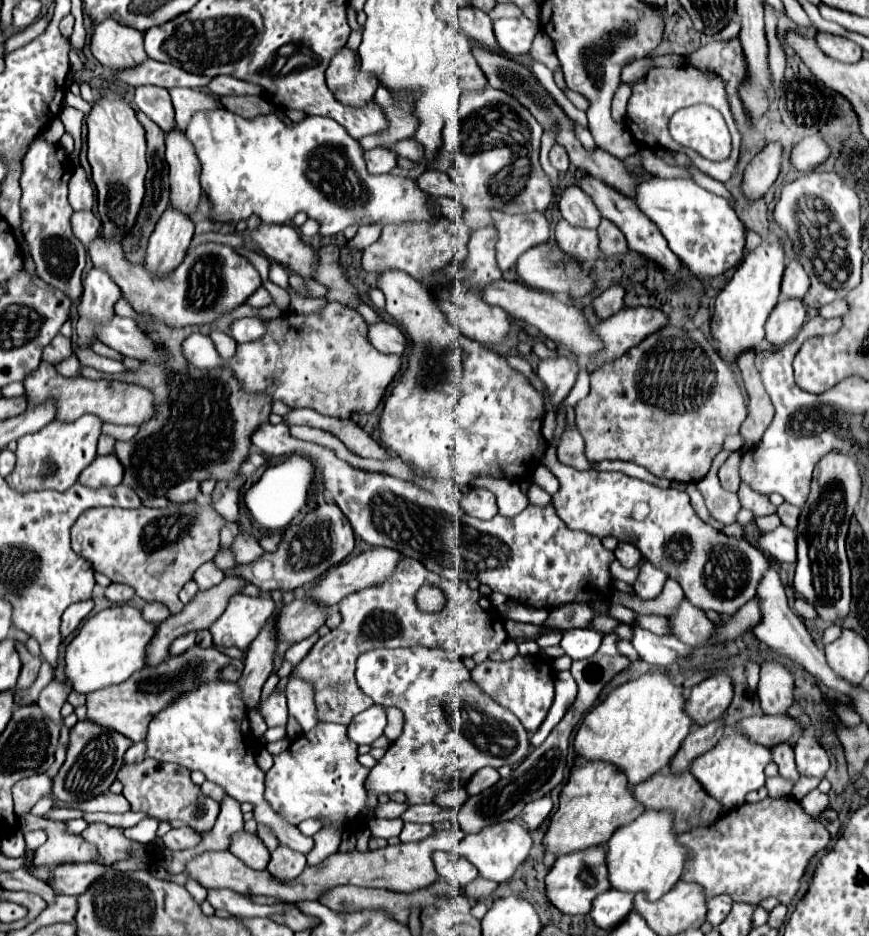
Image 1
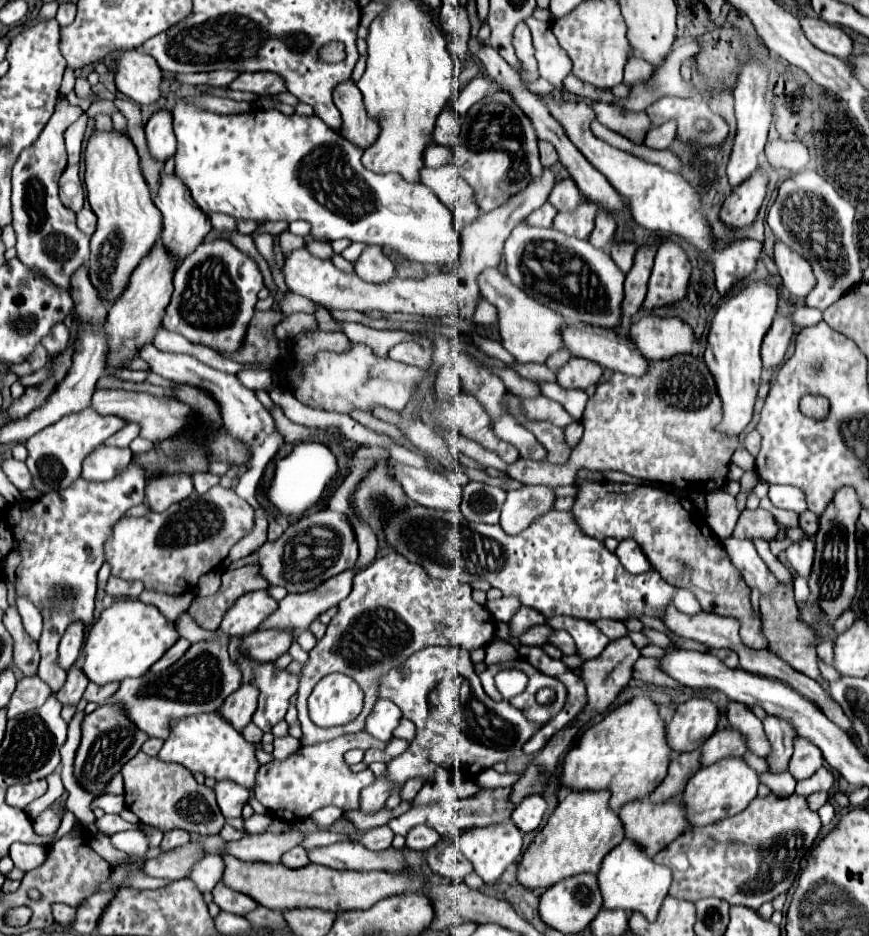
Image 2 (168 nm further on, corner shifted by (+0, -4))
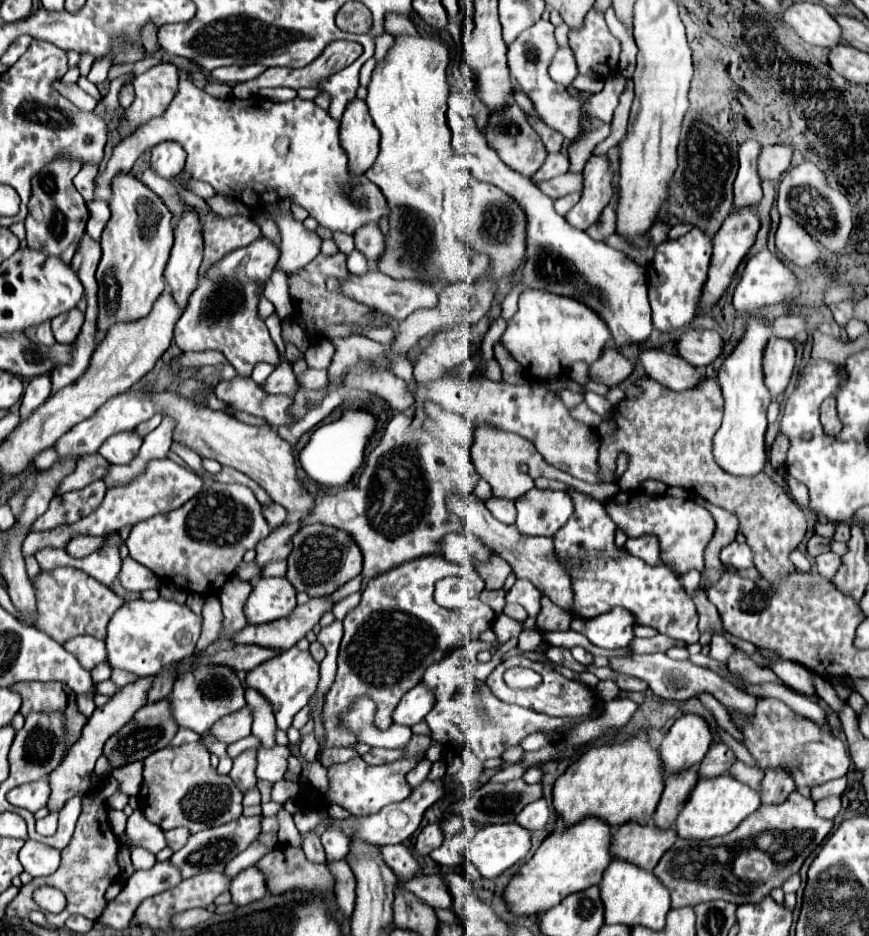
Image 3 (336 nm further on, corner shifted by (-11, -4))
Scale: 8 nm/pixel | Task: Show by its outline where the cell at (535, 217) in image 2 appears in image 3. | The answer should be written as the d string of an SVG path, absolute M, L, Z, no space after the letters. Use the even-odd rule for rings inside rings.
M570 193L570 195L566 195L566 197L556 199L556 201L554 201L556 213L558 213L558 215L566 215L566 213L578 203L578 199L580 199L580 193Z

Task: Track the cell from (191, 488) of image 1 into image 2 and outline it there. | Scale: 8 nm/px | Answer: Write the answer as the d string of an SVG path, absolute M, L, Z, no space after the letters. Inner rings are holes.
M159 475L159 479L145 481L145 503L151 511L161 513L171 503L179 503L193 493L189 475Z

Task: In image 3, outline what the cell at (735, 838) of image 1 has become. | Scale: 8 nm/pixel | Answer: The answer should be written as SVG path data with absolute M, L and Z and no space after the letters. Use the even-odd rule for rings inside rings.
M790 793L784 803L778 805L762 805L758 811L754 811L750 817L746 817L730 835L710 839L710 841L688 841L688 839L678 839L666 855L658 861L654 873L670 887L672 895L672 907L696 907L704 901L714 901L714 899L724 899L736 905L742 903L760 903L764 897L770 895L772 889L782 887L794 873L800 871L804 859L810 855L812 847L818 847L824 837L832 831L834 823L828 819L822 819L814 813L814 801L810 797L802 797L800 793ZM722 849L730 851L730 863L724 867L718 867L720 851Z

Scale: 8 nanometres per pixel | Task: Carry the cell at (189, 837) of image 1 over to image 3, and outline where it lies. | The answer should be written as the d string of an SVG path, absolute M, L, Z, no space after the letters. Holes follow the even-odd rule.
M186 827L166 831L166 841L168 841L168 847L170 847L172 851L178 851L182 845L186 845L188 837L190 837L190 831L188 831Z

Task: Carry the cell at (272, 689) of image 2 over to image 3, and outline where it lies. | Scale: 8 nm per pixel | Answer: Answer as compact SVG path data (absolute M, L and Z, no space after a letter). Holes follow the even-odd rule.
M292 647L288 651L282 651L280 655L276 655L274 659L258 665L256 669L252 669L246 677L248 687L256 689L258 693L262 693L266 697L266 701L272 705L272 711L276 715L276 723L278 729L286 731L292 723L292 717L304 707L308 705L312 693L316 691L320 673L318 673L318 663L312 659L310 653L300 651L298 647Z

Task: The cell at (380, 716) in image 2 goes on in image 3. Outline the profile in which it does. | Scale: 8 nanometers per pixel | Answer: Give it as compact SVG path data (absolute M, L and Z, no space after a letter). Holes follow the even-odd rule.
M418 683L414 689L410 689L402 697L402 701L398 703L398 707L392 713L392 719L398 725L412 727L426 717L432 705L434 705L434 697L430 695L430 691L426 691L426 687L422 687L422 683Z

